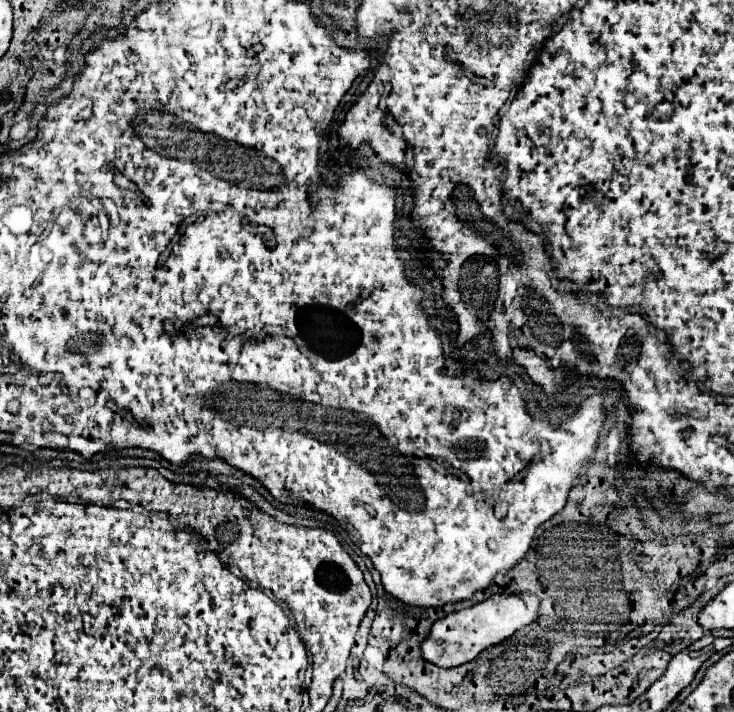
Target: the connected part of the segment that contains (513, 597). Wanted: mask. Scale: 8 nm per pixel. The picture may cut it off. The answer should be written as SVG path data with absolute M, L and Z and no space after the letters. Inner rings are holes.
M494 594L486 600L452 612L436 620L430 634L420 644L424 660L440 668L454 668L474 660L482 650L500 644L504 638L512 636L520 626L528 626L538 618L538 598L534 594Z

